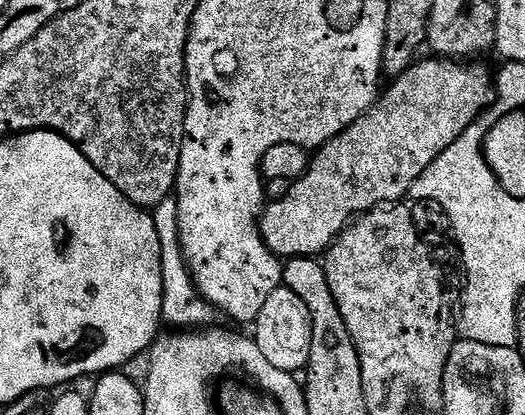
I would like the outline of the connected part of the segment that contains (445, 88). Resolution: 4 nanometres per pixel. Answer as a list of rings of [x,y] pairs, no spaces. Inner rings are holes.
[[[430,58],[431,60],[420,59],[411,65],[409,70],[405,70],[399,76],[394,77],[390,81],[391,84],[386,85],[385,91],[376,99],[369,110],[365,110],[365,114],[361,114],[361,118],[357,118],[357,122],[353,122],[342,132],[341,135],[333,137],[318,149],[319,152],[310,157],[307,172],[300,180],[292,183],[291,189],[285,198],[280,201],[273,201],[264,207],[262,216],[259,217],[259,233],[263,236],[263,241],[267,249],[271,253],[280,258],[294,258],[296,256],[318,257],[320,254],[326,253],[331,243],[339,237],[339,233],[351,223],[352,219],[358,217],[364,212],[370,212],[372,208],[380,206],[390,206],[396,202],[402,201],[408,195],[413,186],[413,182],[417,182],[417,178],[421,178],[421,174],[425,174],[427,167],[438,158],[445,150],[449,150],[449,146],[453,146],[453,142],[457,142],[457,138],[461,136],[463,131],[477,119],[477,117],[485,111],[487,103],[493,100],[493,76],[489,71],[479,65],[479,62],[456,62],[446,58]]]

